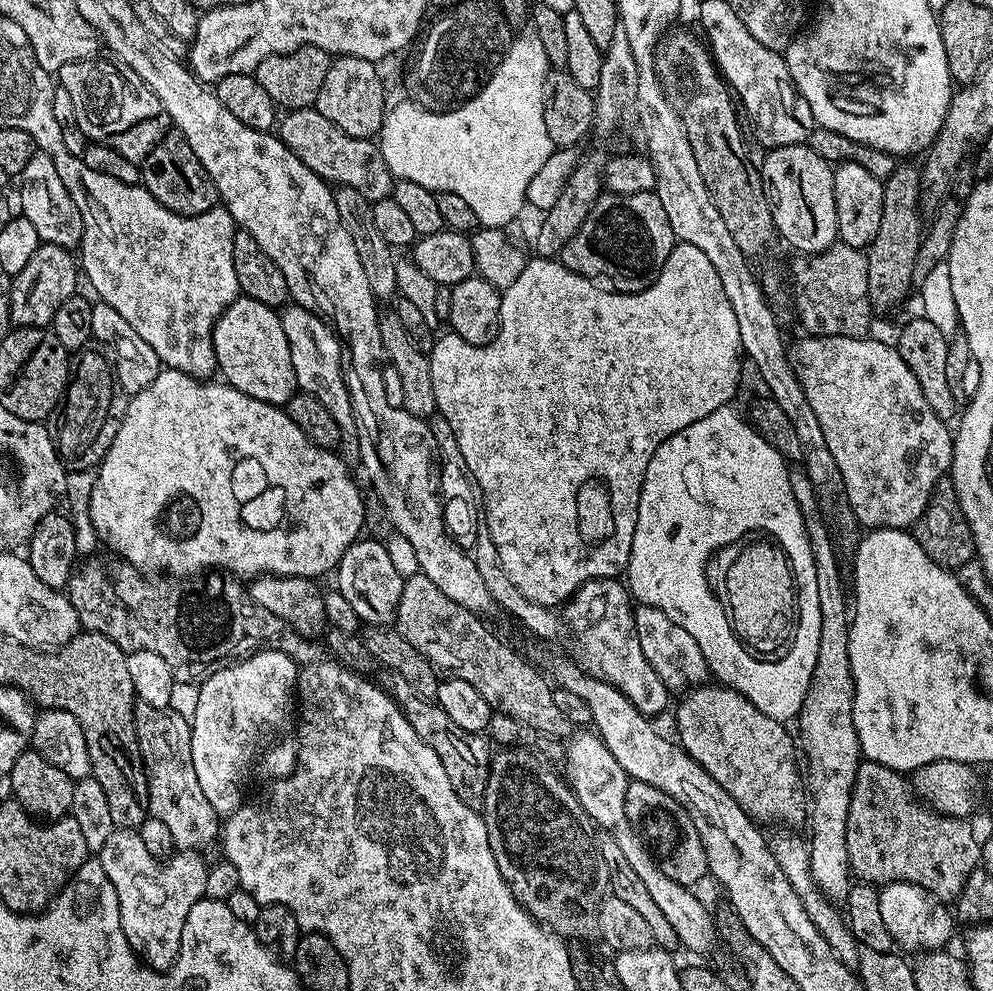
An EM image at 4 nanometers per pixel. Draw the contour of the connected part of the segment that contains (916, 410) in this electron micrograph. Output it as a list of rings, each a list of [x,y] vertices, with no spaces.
[[[805,335],[803,339],[796,345],[794,343],[791,345],[792,370],[806,394],[806,402],[810,406],[814,406],[814,415],[817,416],[818,423],[822,426],[822,438],[826,438],[826,446],[830,446],[830,454],[834,454],[834,462],[838,462],[838,470],[842,474],[844,483],[844,494],[852,508],[853,516],[856,517],[857,525],[868,530],[874,528],[911,529],[926,510],[932,497],[932,491],[936,489],[936,483],[945,479],[946,473],[952,467],[954,436],[950,428],[948,432],[949,425],[942,418],[938,418],[938,414],[934,414],[934,410],[930,410],[930,402],[926,402],[926,398],[922,398],[922,386],[918,386],[918,378],[914,378],[914,374],[910,374],[910,366],[906,366],[906,362],[902,362],[899,351],[893,345],[891,348],[890,345],[883,344],[880,340],[872,340],[873,338]]]

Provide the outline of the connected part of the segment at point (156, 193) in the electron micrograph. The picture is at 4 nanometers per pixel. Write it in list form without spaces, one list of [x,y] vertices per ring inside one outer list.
[[[175,130],[165,132],[163,138],[150,150],[150,154],[140,164],[142,186],[166,210],[176,212],[179,216],[197,216],[206,210],[217,207],[220,195],[206,174],[206,166],[198,162],[198,154],[190,150],[190,142]]]

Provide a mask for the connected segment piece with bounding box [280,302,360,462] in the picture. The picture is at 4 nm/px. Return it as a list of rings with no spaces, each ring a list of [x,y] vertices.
[[[295,302],[289,303],[280,312],[280,321],[282,330],[286,330],[286,342],[290,346],[290,362],[294,362],[297,389],[318,398],[318,402],[326,406],[330,418],[334,418],[340,431],[339,455],[349,462],[359,461],[360,439],[356,433],[356,419],[352,413],[350,390],[344,380],[344,367],[340,361],[339,336],[319,316]]]

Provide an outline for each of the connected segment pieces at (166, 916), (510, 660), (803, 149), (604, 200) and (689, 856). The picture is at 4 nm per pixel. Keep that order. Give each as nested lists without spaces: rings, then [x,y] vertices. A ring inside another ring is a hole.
[[[130,828],[113,830],[98,853],[102,870],[106,870],[106,878],[114,882],[114,894],[118,894],[122,934],[126,934],[126,942],[130,942],[137,956],[149,968],[167,970],[172,967],[182,946],[182,930],[186,926],[186,914],[190,914],[190,906],[194,906],[194,902],[205,899],[204,891],[209,865],[204,864],[200,856],[203,855],[196,850],[176,850],[167,858],[160,859],[146,850],[139,831]]]
[[[417,574],[405,579],[402,598],[398,602],[394,627],[396,631],[428,659],[441,673],[470,682],[482,698],[497,713],[509,716],[544,736],[572,735],[572,725],[554,703],[553,685],[549,677],[539,672],[528,660],[523,660],[512,648],[507,648],[475,612],[458,606],[430,578]],[[548,680],[549,684],[548,684]]]
[[[803,143],[771,149],[759,170],[764,196],[772,211],[772,227],[779,239],[781,236],[800,254],[824,251],[838,240],[833,165]]]
[[[655,191],[625,196],[608,192],[594,202],[586,222],[566,242],[558,259],[602,290],[640,292],[656,281],[675,243],[670,218],[666,218],[666,209],[658,202]]]
[[[631,781],[626,790],[626,818],[630,818],[638,826],[644,843],[648,845],[649,852],[666,878],[674,878],[674,882],[692,888],[703,876],[709,875],[706,850],[702,850],[702,838],[698,838],[698,830],[690,814],[686,814],[684,807],[670,798],[670,794],[658,790],[658,786]]]

